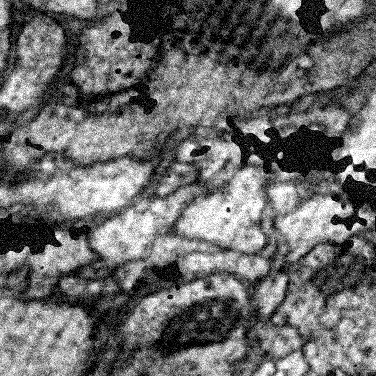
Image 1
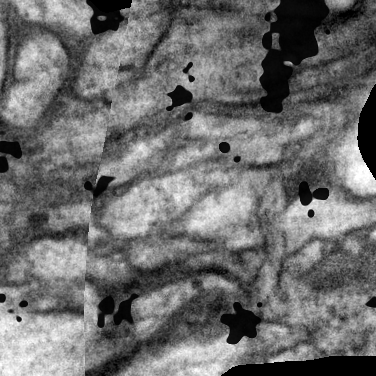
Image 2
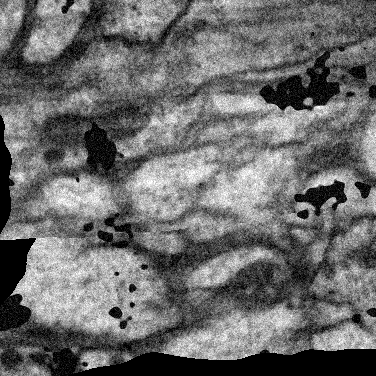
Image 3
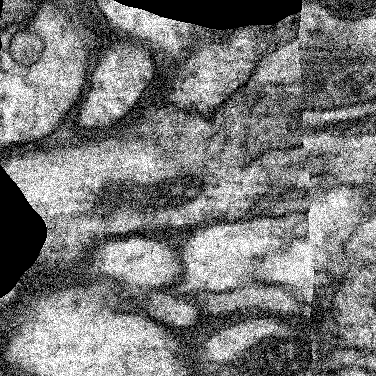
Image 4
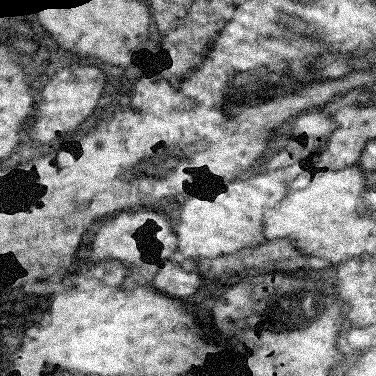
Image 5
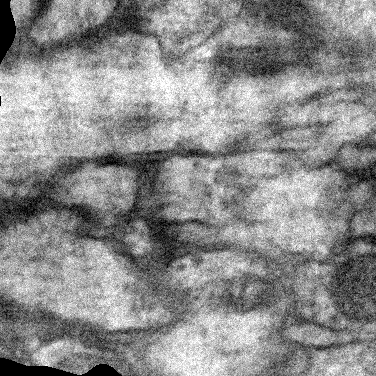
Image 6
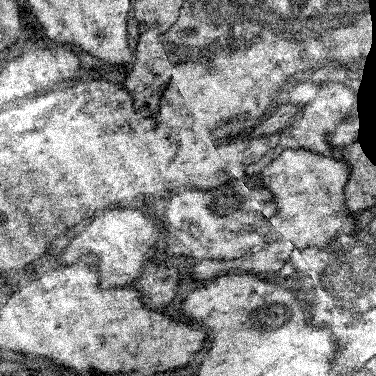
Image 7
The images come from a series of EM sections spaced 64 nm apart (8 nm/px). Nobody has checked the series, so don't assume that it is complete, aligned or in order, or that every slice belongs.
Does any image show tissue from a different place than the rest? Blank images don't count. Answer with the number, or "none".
none

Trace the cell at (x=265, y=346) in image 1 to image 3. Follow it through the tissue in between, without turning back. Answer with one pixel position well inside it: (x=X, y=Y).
(x=334, y=313)

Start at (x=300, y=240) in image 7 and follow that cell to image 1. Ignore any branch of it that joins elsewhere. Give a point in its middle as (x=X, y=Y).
(x=231, y=218)

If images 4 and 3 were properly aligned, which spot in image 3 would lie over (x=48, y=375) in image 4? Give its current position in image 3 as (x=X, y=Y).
(x=43, y=311)

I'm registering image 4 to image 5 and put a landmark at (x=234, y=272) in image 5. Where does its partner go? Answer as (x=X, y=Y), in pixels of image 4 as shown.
(x=237, y=310)

